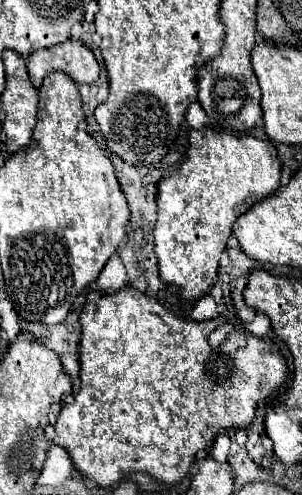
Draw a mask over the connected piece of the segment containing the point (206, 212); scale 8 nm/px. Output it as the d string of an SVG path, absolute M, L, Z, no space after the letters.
M192 129L190 131L190 149L184 161L178 165L178 171L168 175L169 167L162 172L162 181L158 183L158 221L154 227L154 251L160 267L160 281L166 285L176 285L180 289L180 301L196 301L204 297L218 273L220 255L226 249L226 241L232 235L234 221L256 203L274 195L280 187L280 161L276 157L276 147L270 141L254 137L234 137L228 133L216 133L212 129Z

